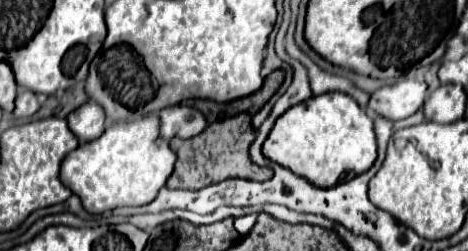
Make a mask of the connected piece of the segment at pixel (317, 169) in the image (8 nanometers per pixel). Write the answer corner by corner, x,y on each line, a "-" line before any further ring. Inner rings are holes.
331,91
293,105
271,129
263,155
309,179
317,187
333,187
345,175
361,175
377,159
373,119
347,93

